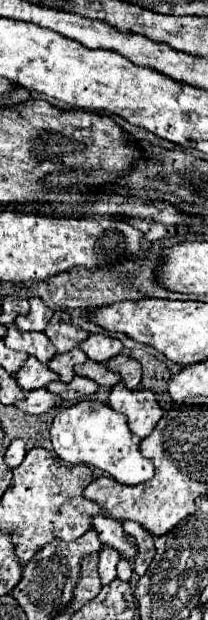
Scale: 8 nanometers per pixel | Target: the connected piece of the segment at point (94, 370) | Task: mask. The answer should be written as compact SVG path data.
M87 359L87 363L83 363L83 365L77 365L75 373L89 377L89 379L93 379L99 385L105 385L105 387L113 387L117 381L121 381L117 373L113 373L105 367L105 363L97 363L97 361L91 361L91 359Z

